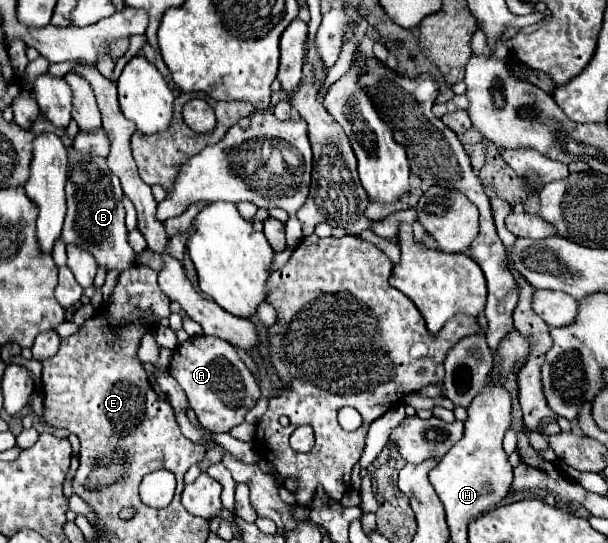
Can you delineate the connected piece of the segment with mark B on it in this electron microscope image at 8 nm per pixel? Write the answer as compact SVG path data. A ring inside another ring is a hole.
M72 151L68 155L68 213L62 229L62 241L66 245L78 245L86 249L98 267L106 271L124 273L134 265L134 251L128 243L128 231L124 225L124 203L118 177L108 169L102 157L84 157L84 153Z

